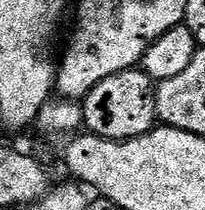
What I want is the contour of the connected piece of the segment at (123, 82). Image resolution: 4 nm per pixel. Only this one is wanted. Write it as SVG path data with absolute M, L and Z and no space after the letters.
M143 68L127 69L110 79L102 79L98 87L82 99L83 128L89 134L105 137L111 141L129 141L157 128L156 91L154 82Z

